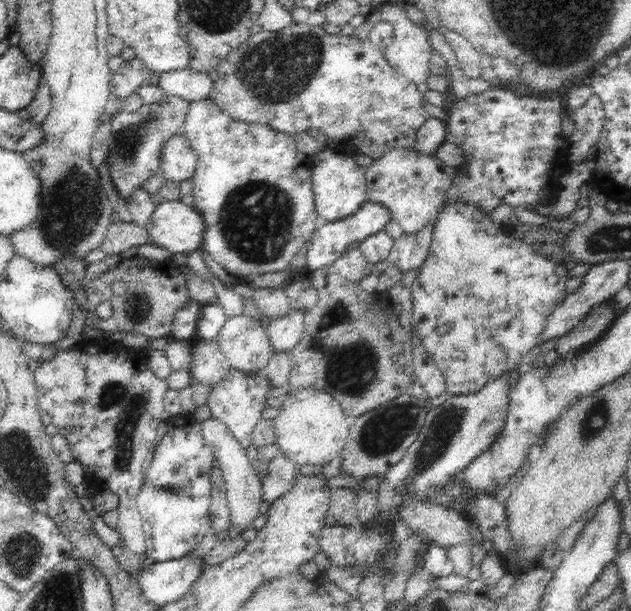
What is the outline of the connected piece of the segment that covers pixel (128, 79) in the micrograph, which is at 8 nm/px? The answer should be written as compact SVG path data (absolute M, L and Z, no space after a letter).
M133 58L125 62L123 68L112 76L110 83L110 95L121 100L137 93L137 90L146 82L150 81L147 64Z

